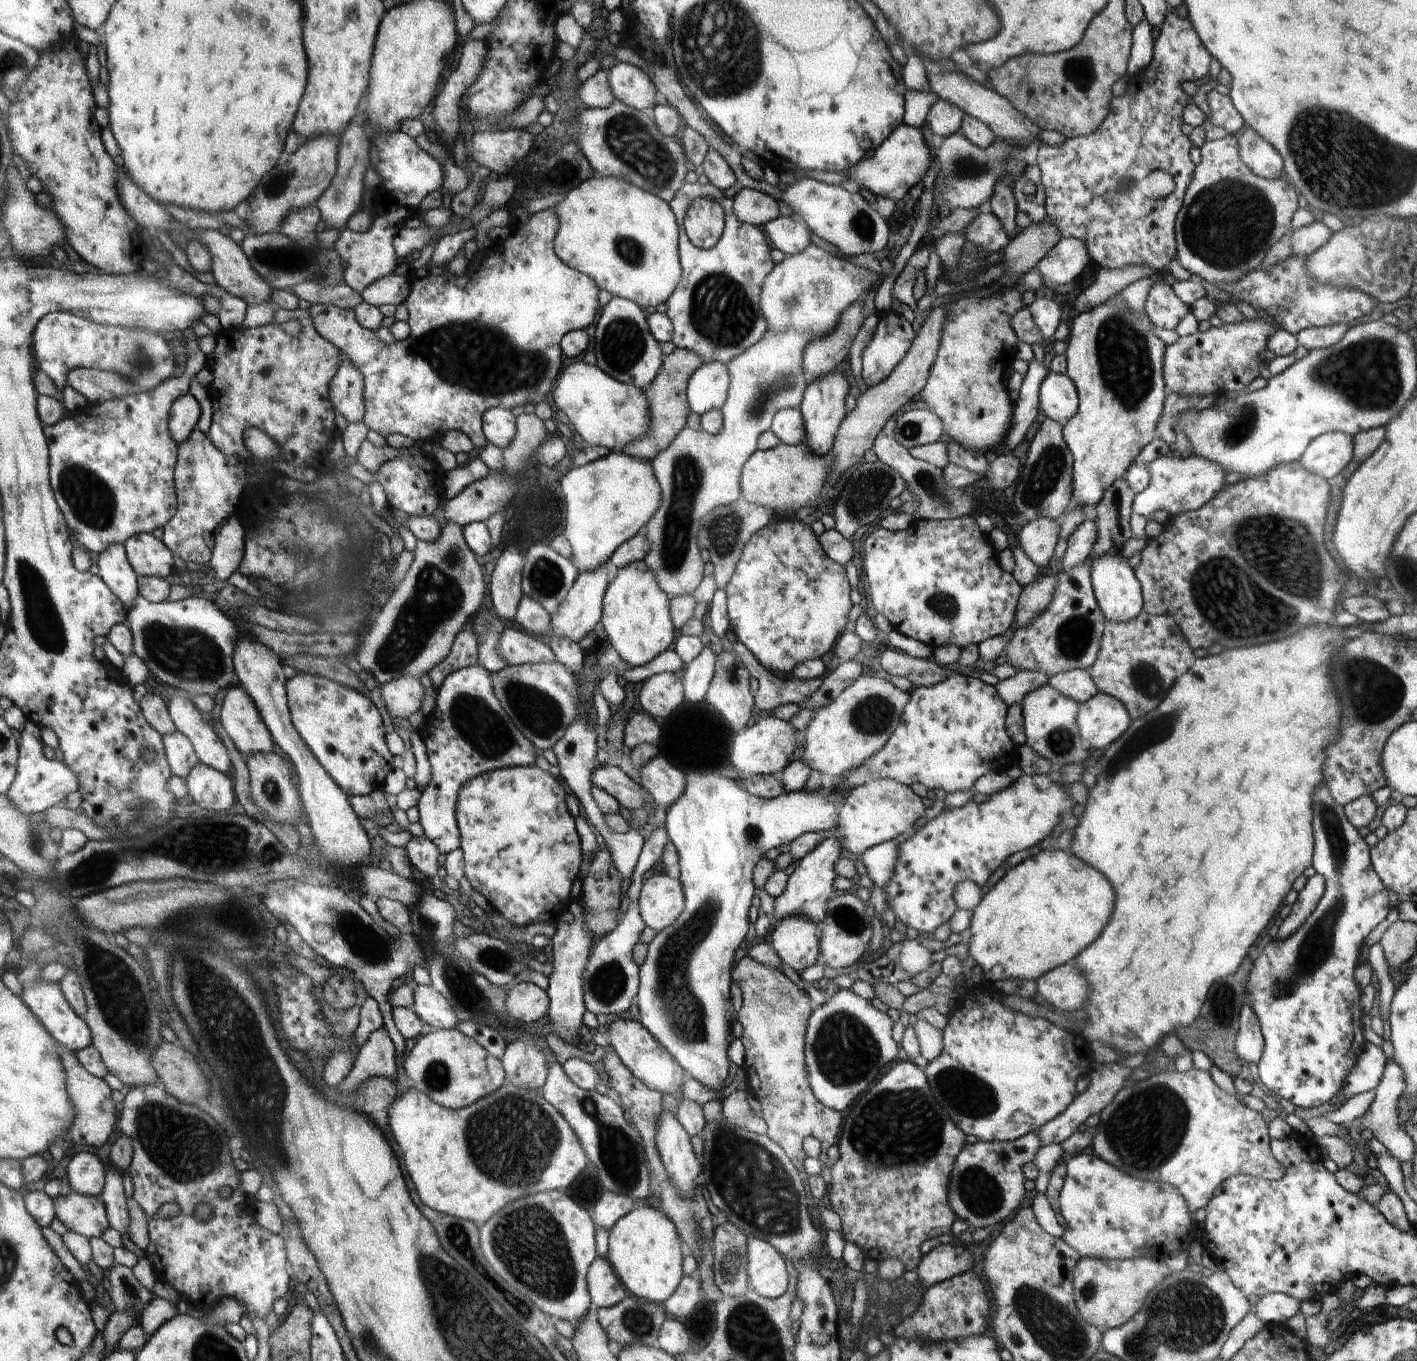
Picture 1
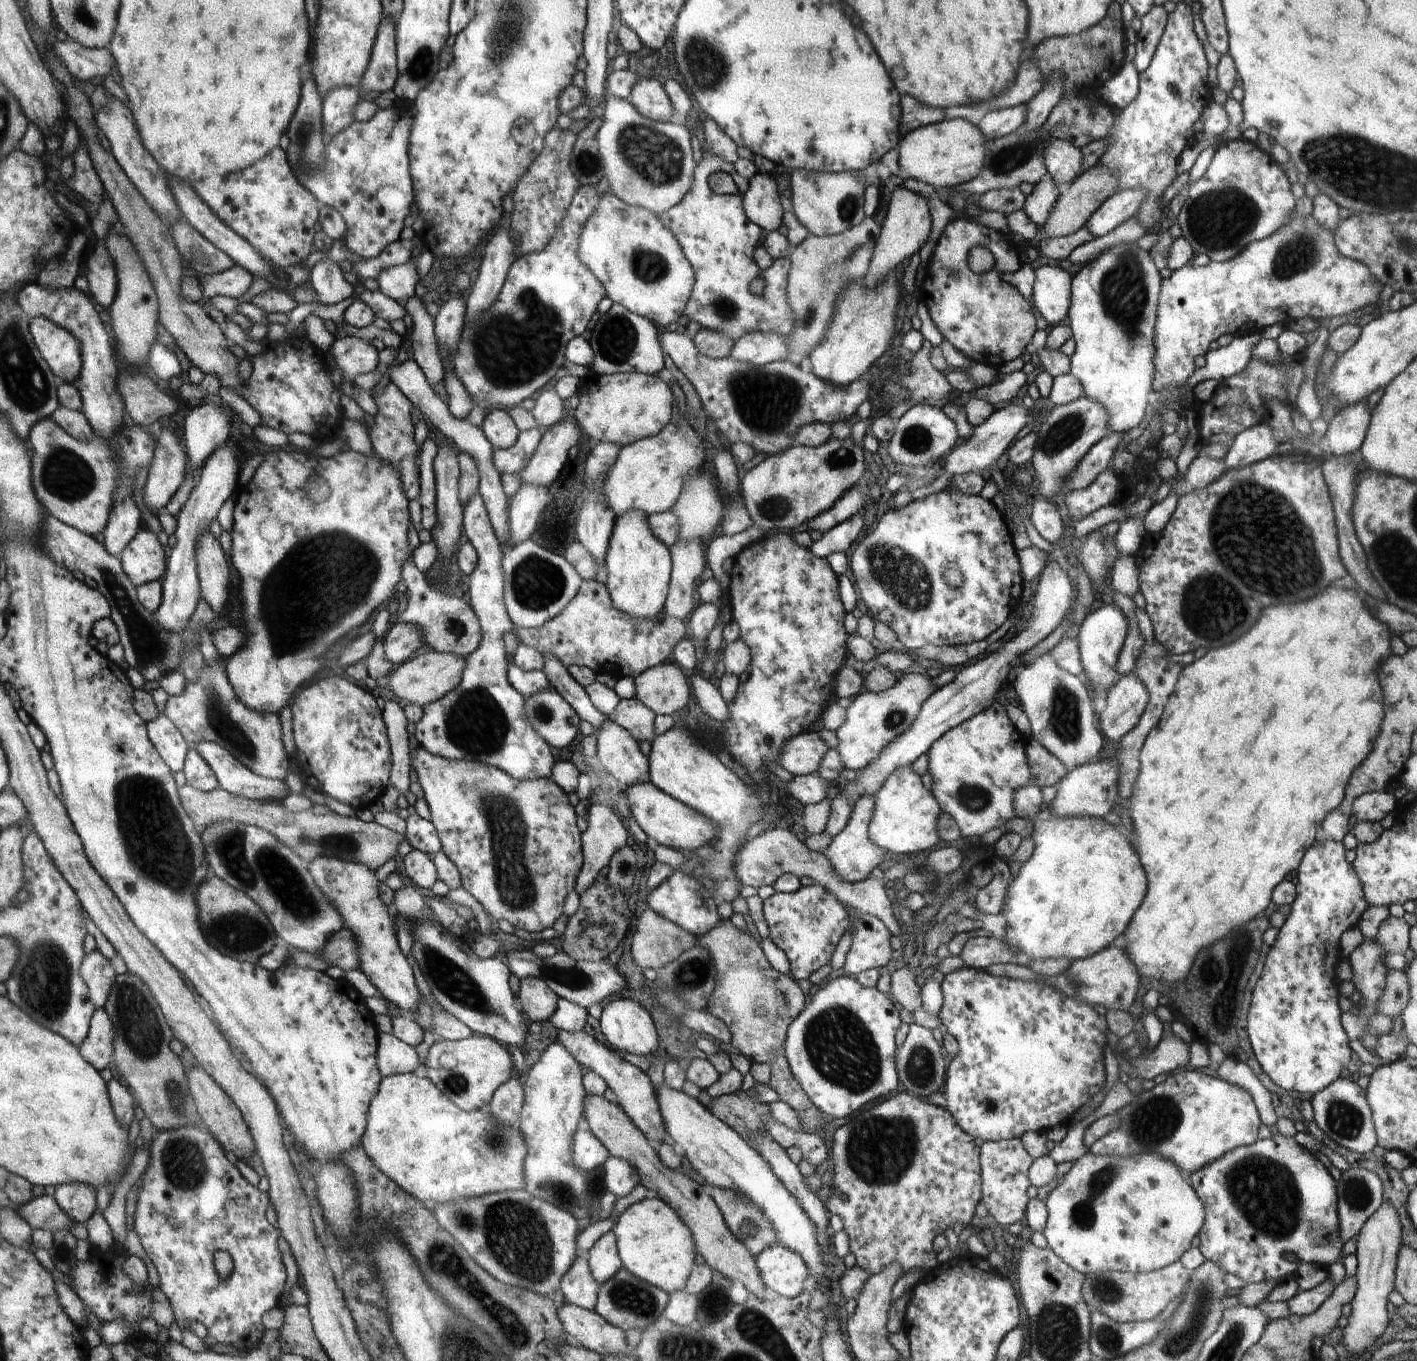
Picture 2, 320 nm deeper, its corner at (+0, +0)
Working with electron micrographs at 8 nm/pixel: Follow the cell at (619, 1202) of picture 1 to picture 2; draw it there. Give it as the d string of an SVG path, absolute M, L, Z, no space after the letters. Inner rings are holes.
M610 1155L603 1164L605 1172L605 1188L613 1192L617 1198L630 1194L633 1188L641 1182L641 1176L628 1161Z

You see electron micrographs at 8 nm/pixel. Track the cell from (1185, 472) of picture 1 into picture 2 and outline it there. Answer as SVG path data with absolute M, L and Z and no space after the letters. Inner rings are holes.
M1265 421L1240 432L1223 460L1227 469L1243 468L1271 458L1280 442L1273 433L1273 423Z

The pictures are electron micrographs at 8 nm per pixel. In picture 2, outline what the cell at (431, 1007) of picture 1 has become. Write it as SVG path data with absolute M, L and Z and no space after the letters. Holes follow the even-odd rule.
M317 856L306 864L316 884L324 890L325 896L333 901L333 906L344 918L344 928L348 929L357 944L360 945L360 969L368 980L378 989L386 1000L400 1007L404 1014L408 1011L420 1010L422 996L417 989L411 966L408 966L402 954L400 942L396 942L394 924L390 920L390 912L378 894L378 880L363 862L342 860L338 857Z

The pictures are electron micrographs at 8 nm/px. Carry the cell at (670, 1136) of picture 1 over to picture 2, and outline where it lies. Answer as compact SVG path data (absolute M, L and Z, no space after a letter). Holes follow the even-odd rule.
M560 1029L556 1042L564 1045L573 1054L574 1058L580 1062L580 1066L585 1066L593 1073L598 1073L606 1081L610 1090L616 1094L619 1105L632 1118L638 1130L644 1133L650 1146L656 1150L664 1138L667 1137L667 1132L657 1103L657 1092L652 1086L648 1075L633 1064L626 1062L621 1057L621 1052L616 1051L608 1044L598 1042L594 1036L586 1034L583 1030L570 1032Z

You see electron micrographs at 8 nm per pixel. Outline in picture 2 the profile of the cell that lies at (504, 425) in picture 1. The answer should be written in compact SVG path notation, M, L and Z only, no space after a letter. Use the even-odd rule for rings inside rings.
M495 407L489 410L480 428L493 448L507 449L517 442L518 428L507 409Z

